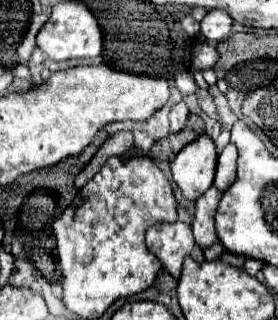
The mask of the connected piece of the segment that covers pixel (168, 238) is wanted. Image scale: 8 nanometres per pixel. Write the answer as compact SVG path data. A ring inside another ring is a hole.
M183 221L157 223L147 231L147 247L161 259L167 273L173 277L181 275L181 263L187 255L195 261L203 261L203 251L195 245L191 225Z

